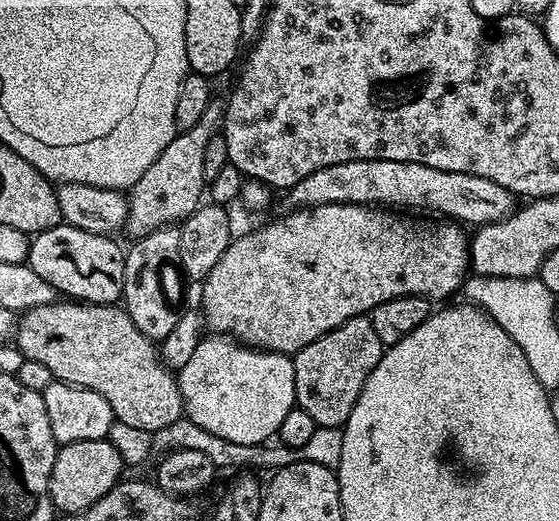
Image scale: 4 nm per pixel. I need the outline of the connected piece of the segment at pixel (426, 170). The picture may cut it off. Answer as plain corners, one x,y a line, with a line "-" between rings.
357,160
356,162
340,162
336,166
324,166
324,170
316,170
308,174
296,186
288,189
291,209
315,208
325,204
365,204
367,206
386,206
395,204
398,208
432,208
443,212
443,217
463,225
481,226
493,220
503,220
516,207
513,192
504,190
497,182
488,182
488,178
476,178
476,174
460,174
452,170
436,170
432,166
424,166
420,162
388,162
387,160

